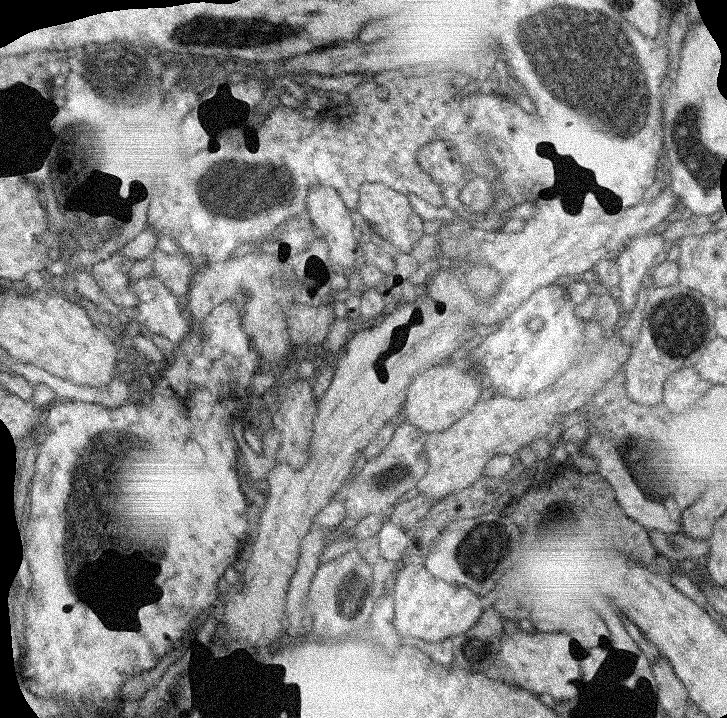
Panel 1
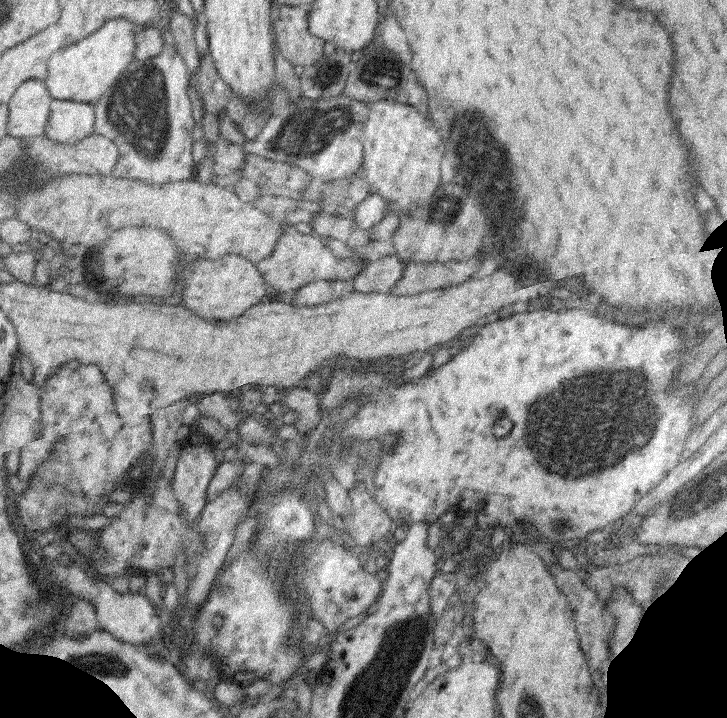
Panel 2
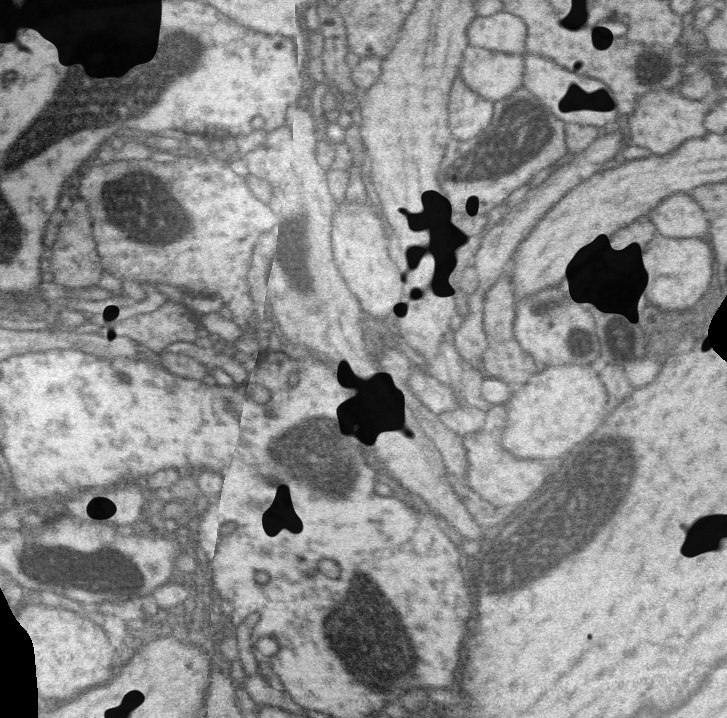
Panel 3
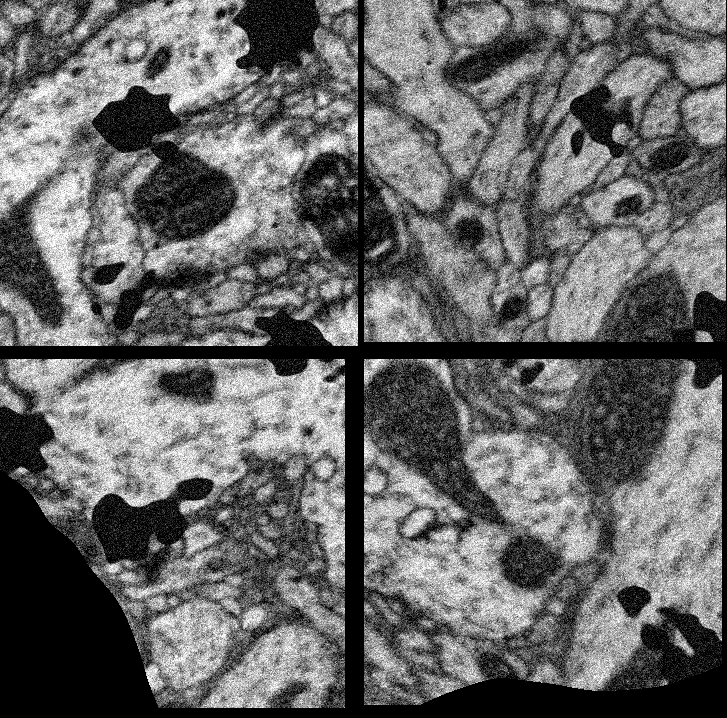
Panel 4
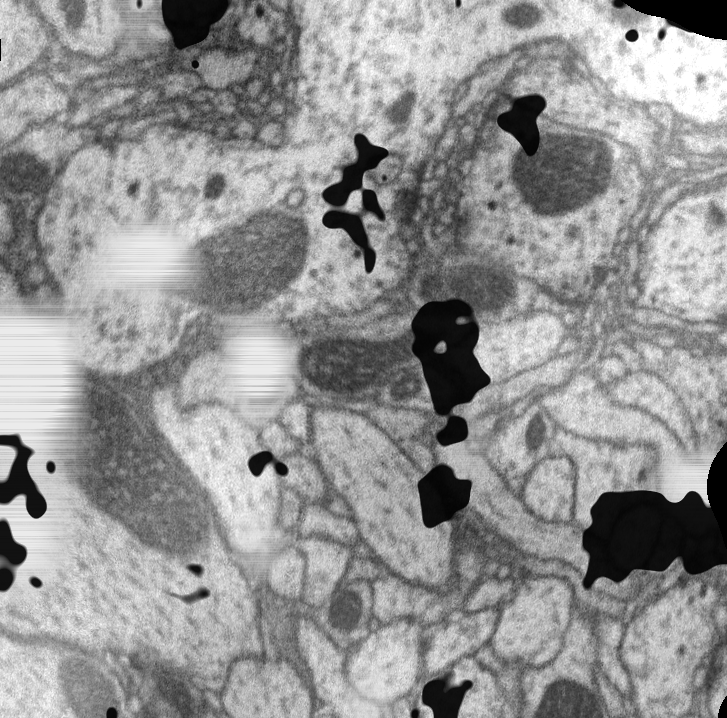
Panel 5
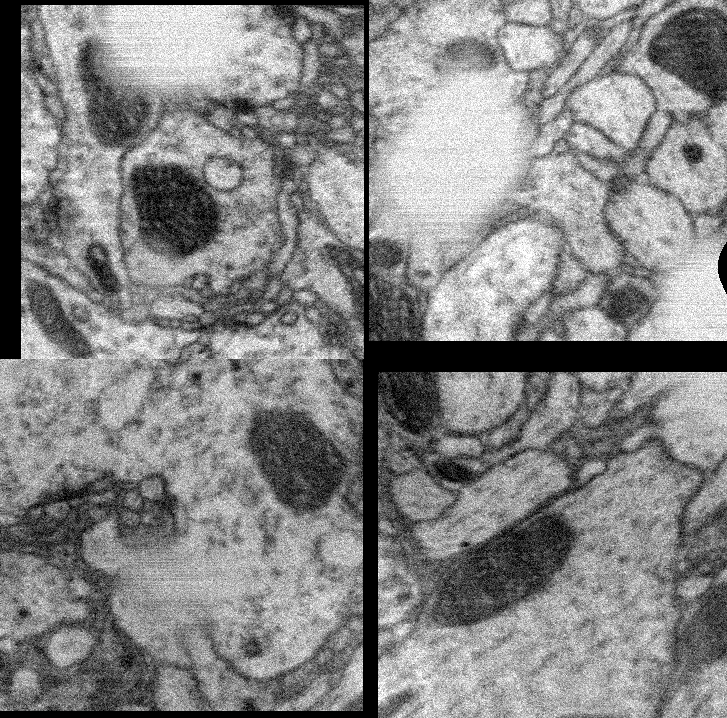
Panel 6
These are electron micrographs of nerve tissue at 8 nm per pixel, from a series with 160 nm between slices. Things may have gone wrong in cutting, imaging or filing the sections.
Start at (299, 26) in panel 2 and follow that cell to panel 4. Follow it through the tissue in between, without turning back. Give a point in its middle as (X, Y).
(661, 122)

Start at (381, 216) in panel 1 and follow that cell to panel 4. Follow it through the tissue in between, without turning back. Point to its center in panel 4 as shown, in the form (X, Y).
(230, 295)

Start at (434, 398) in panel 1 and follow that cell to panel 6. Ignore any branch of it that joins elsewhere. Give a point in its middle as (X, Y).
(351, 197)

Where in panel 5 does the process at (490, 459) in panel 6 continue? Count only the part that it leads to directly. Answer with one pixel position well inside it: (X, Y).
(316, 521)

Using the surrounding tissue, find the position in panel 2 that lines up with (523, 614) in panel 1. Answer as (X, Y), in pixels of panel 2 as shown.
(333, 62)

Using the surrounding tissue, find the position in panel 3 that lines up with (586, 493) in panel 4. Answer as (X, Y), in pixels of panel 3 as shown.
(446, 607)

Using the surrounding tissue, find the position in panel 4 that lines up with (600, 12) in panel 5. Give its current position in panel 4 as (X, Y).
(17, 269)

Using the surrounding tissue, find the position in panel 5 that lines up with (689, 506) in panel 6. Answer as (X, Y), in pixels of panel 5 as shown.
(184, 650)

